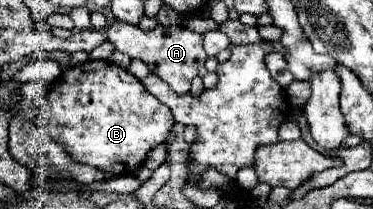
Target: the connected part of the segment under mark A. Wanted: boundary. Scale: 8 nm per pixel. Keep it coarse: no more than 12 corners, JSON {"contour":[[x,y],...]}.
{"contour":[[114,20],[116,50],[142,60],[176,94],[204,68],[202,34],[184,26],[144,32]]}

